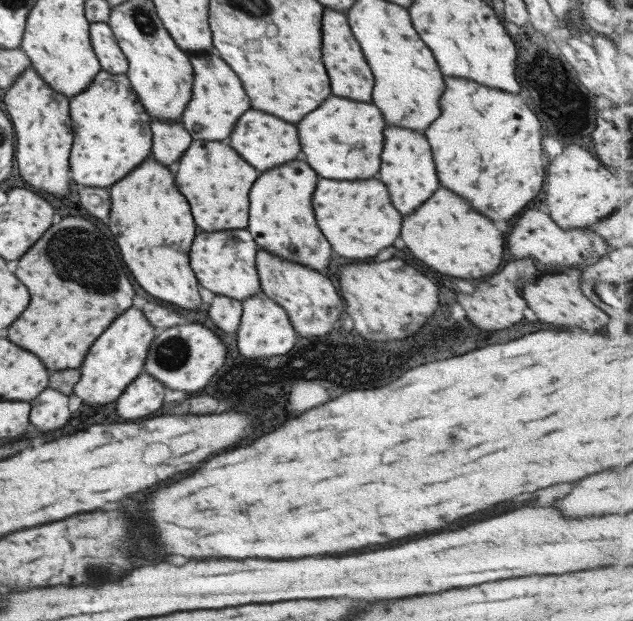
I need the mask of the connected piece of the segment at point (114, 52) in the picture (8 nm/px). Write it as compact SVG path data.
M99 21L88 23L88 37L100 70L105 70L109 74L124 74L126 72L127 59L119 50L117 39L113 36L107 23Z

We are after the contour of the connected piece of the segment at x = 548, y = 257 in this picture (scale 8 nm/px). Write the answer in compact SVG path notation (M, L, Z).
M523 210L513 222L513 228L507 236L507 250L513 258L529 258L535 262L539 270L559 270L559 268L585 268L595 264L601 256L607 254L609 247L598 234L591 230L561 230L547 212L539 210Z

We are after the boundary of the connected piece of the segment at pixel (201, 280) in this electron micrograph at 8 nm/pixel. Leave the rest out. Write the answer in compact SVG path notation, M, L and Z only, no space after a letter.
M223 230L213 234L197 234L189 250L189 264L197 282L215 295L229 296L239 302L260 291L255 268L257 244L247 230Z

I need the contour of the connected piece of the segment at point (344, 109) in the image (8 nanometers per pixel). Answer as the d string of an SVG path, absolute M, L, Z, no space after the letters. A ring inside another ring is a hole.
M329 96L317 110L305 114L301 122L297 122L297 132L299 132L299 142L301 142L301 152L307 156L305 162L309 168L319 176L319 178L329 178L329 180L367 180L373 178L379 170L379 154L383 146L383 118L381 112L373 104L363 104L363 102L351 102L345 98L335 98Z

